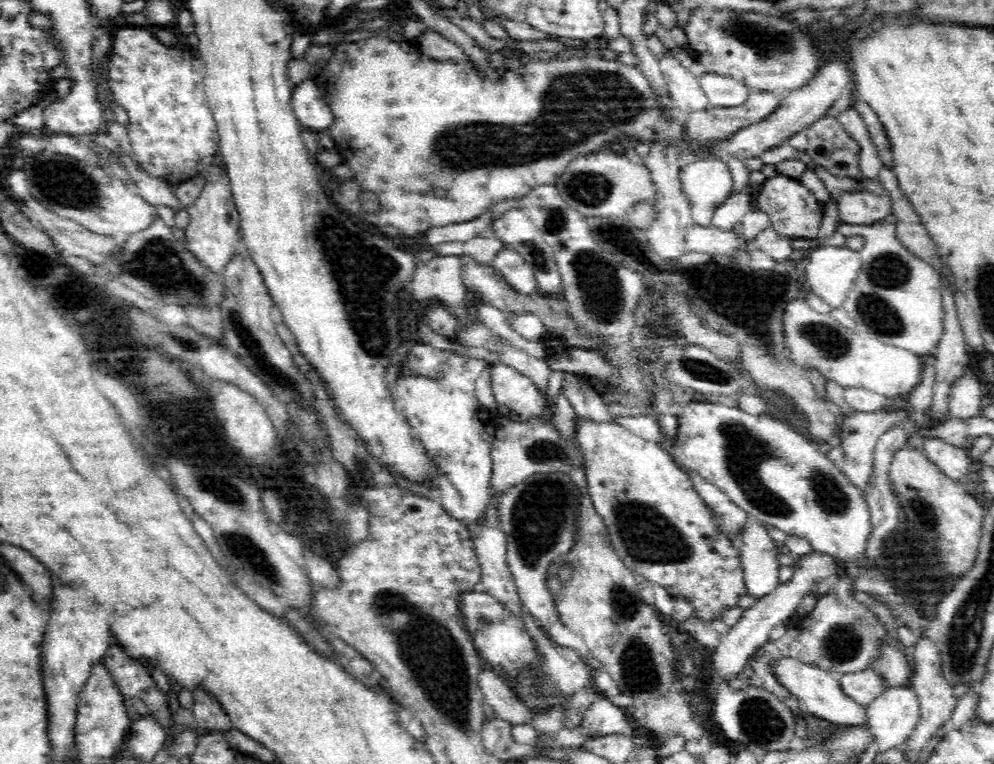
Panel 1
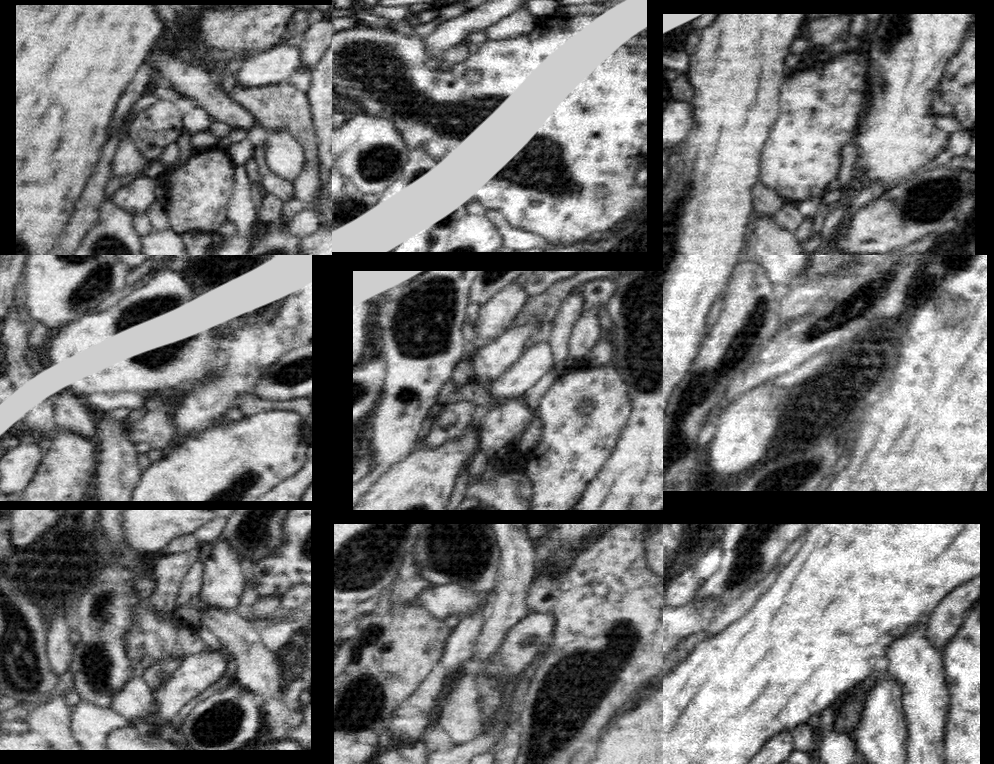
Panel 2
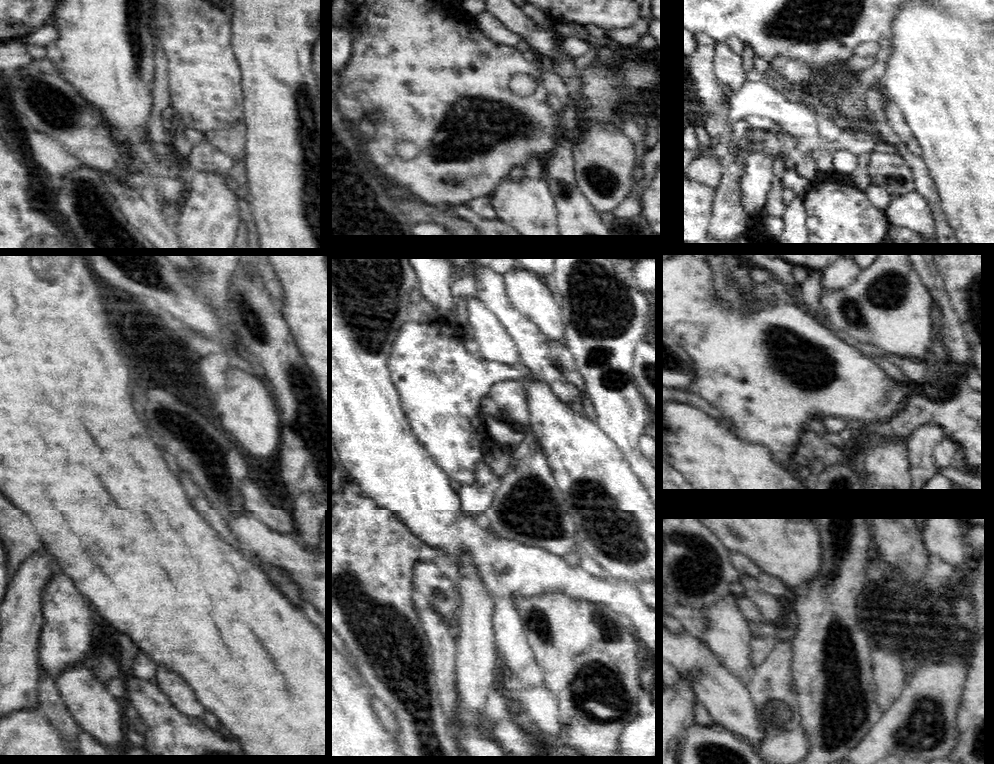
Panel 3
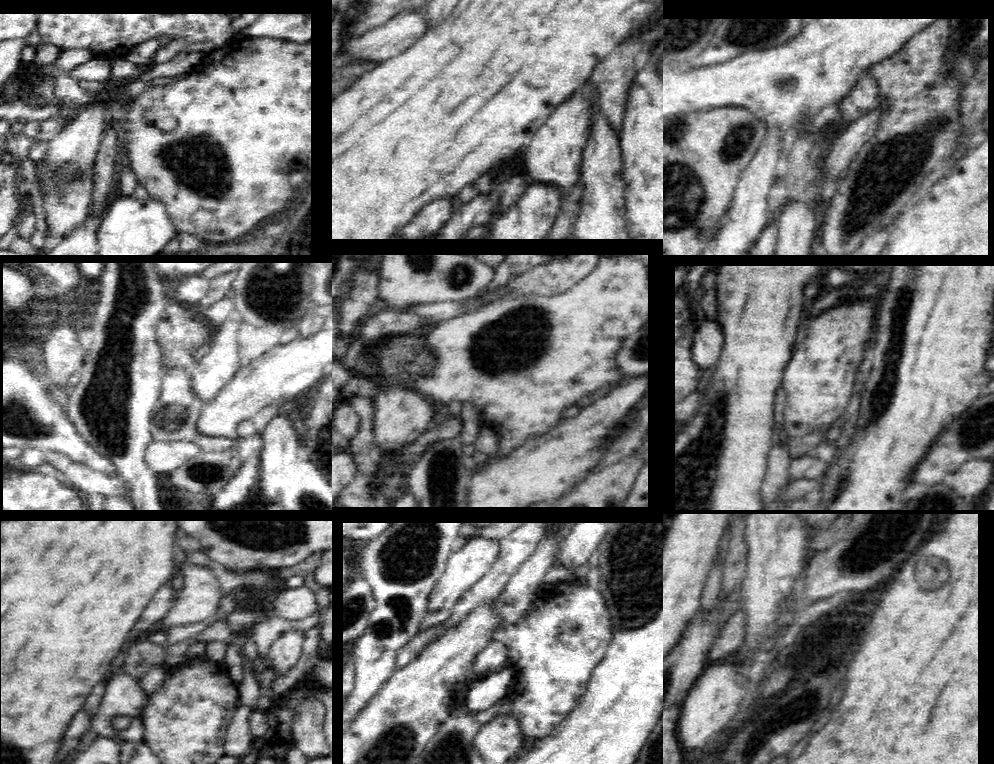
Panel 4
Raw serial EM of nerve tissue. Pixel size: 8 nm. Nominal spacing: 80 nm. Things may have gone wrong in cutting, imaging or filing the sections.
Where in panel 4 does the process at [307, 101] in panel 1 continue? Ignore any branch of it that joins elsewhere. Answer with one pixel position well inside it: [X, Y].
[707, 345]

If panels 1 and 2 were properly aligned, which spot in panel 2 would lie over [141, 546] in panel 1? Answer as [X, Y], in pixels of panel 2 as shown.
[849, 577]

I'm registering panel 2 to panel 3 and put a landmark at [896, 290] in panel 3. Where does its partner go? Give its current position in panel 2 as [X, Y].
[101, 251]

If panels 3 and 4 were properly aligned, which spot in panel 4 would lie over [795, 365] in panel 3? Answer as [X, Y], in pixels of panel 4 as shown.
[502, 345]

